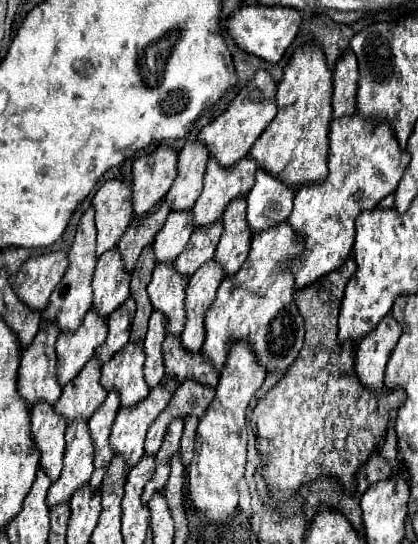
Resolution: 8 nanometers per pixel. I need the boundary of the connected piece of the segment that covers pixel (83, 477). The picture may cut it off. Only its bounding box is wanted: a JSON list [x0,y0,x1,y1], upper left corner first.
[47,424,93,510]

